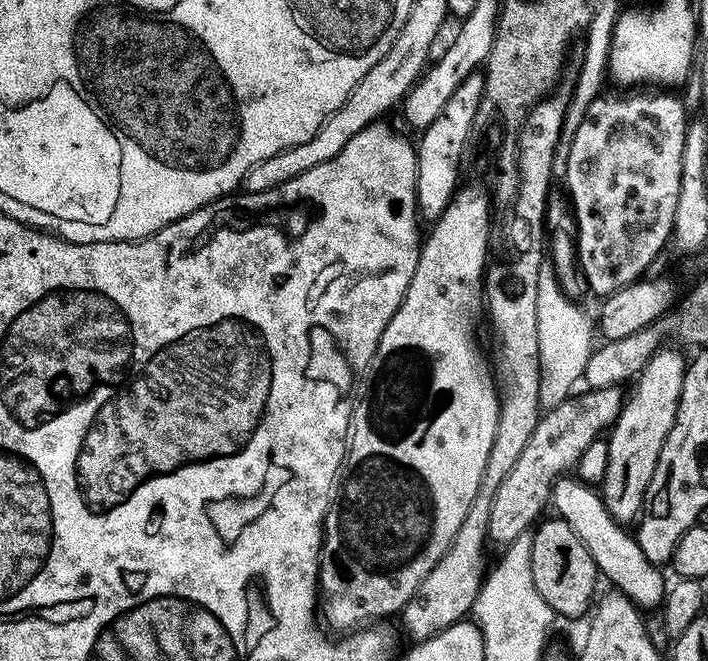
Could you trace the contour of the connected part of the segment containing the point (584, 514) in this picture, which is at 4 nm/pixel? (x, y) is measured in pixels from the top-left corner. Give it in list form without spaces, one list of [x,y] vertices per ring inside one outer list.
[[[561,478],[552,488],[550,504],[556,507],[555,515],[567,522],[574,534],[578,534],[578,542],[590,550],[590,558],[594,558],[597,573],[603,579],[605,576],[615,591],[627,596],[641,610],[656,610],[663,605],[666,583],[660,577],[661,569],[651,564],[646,554],[642,554],[636,545],[635,535],[616,523],[615,518],[606,510],[603,495],[595,487],[579,478]]]

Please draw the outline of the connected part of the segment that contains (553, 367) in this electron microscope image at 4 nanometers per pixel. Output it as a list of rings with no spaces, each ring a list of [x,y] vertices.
[[[545,260],[538,272],[537,321],[539,350],[539,404],[543,411],[554,409],[568,399],[572,386],[580,382],[595,349],[596,326],[571,297],[565,295],[555,274],[555,268]]]

